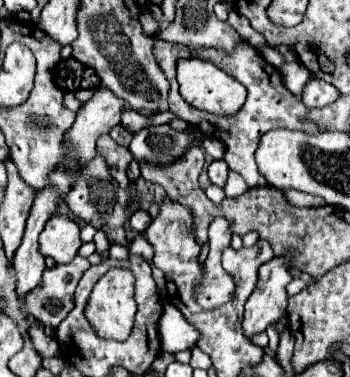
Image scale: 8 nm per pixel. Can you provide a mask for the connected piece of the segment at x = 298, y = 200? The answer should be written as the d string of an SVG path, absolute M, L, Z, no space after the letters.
M284 191L284 197L294 207L322 207L324 205L324 199L308 195L308 193L300 193L300 191Z

